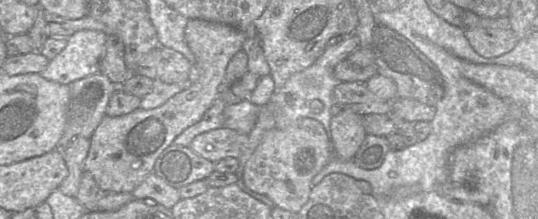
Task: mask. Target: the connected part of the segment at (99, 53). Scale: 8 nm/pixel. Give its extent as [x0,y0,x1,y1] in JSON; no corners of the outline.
[40,30,107,84]

